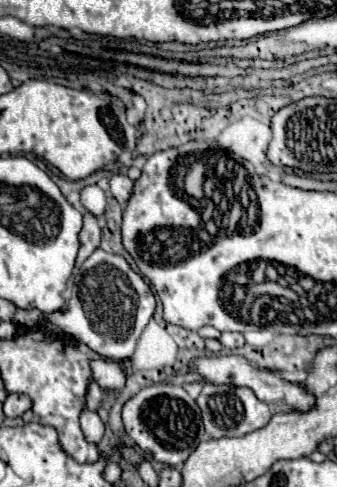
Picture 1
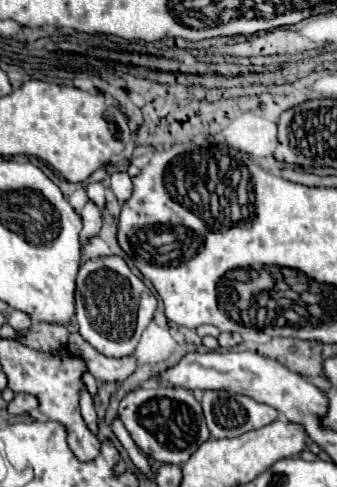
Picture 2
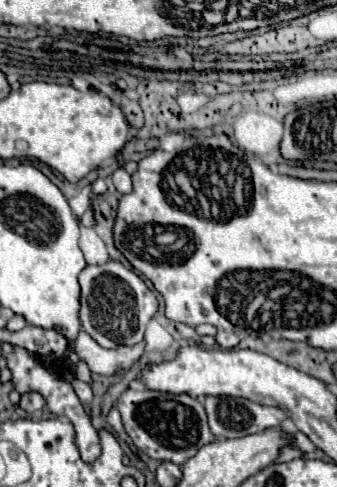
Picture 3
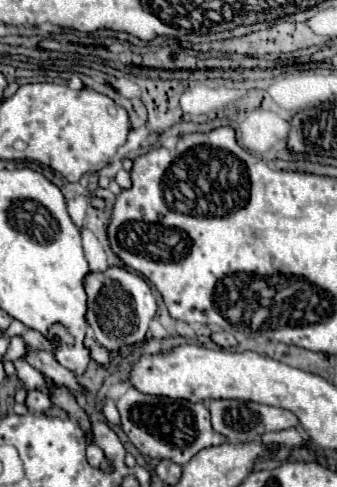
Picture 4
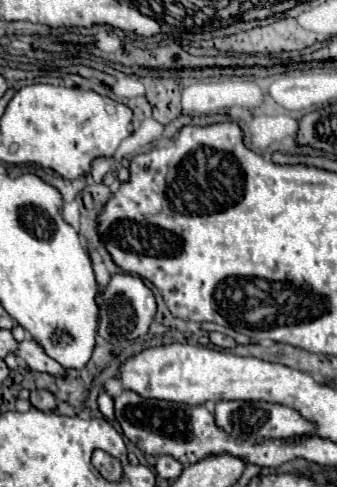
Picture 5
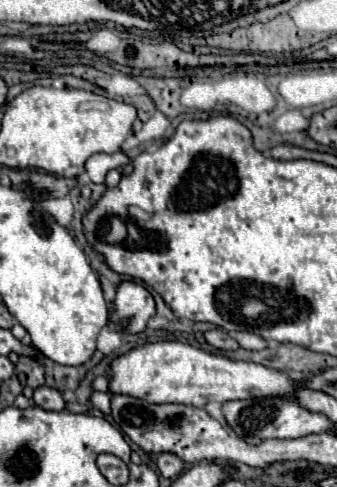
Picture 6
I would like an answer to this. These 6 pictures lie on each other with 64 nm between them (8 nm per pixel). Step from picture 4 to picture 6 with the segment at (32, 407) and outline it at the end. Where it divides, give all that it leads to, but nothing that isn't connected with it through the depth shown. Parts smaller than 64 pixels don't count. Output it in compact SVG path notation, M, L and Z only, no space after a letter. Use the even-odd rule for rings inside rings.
M48 386L34 390L34 404L44 410L64 410L62 394L54 388L48 388Z

